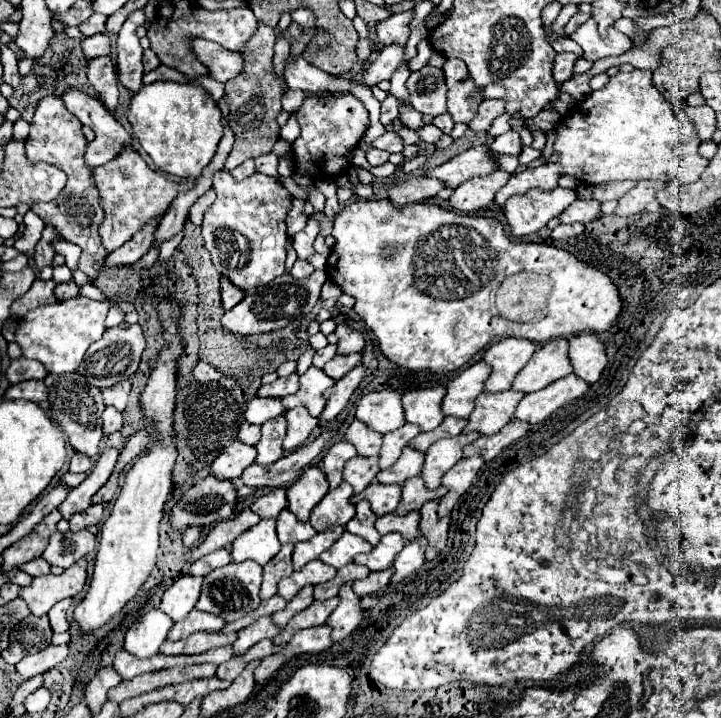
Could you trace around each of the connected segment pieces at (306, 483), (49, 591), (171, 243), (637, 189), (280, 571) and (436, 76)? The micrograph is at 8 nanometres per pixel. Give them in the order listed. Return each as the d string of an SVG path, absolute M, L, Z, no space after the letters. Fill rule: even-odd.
M318 466L306 468L300 478L288 486L288 508L296 514L298 520L308 520L310 510L326 496L328 480Z
M86 558L78 560L58 576L56 574L36 576L30 586L18 592L18 596L28 604L34 616L42 616L56 602L80 594L84 584L86 584Z
M183 230L180 231L176 236L174 236L171 240L165 242L162 244L160 248L160 254L159 254L159 260L165 261L170 256L172 256L173 252L175 251L175 248L177 248L177 245L181 242L183 238Z
M642 180L638 182L632 190L628 190L616 206L616 216L632 216L638 212L644 212L646 204L654 200L658 188L662 188L662 184L658 186L658 182L652 180Z
M284 544L282 550L264 566L264 580L260 590L262 600L268 600L270 596L274 596L278 582L292 574L292 550L294 550L294 544Z
M424 66L418 72L412 72L406 88L410 92L410 104L428 116L440 116L446 112L446 82L440 68Z

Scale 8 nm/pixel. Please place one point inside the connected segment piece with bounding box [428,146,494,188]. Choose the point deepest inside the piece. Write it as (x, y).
(477, 161)

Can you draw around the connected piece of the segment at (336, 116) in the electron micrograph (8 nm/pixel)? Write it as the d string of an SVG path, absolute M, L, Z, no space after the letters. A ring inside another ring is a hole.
M348 92L306 96L304 104L296 112L296 120L302 128L300 138L292 144L294 166L300 172L310 172L314 180L318 178L336 178L346 172L348 158L356 148L358 140L368 130L368 110L360 100Z

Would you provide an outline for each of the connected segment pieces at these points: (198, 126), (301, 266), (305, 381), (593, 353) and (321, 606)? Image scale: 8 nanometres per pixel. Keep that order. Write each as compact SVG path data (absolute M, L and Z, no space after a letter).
M152 82L142 86L132 98L128 120L134 136L154 160L154 164L172 176L194 180L216 154L222 138L222 112L212 96L198 82Z
M296 258L294 266L292 266L292 270L290 270L290 274L292 274L294 278L306 278L306 276L310 276L312 272L314 272L312 264L306 262L306 260L300 260L300 258Z
M310 366L302 376L300 376L300 390L292 396L282 398L286 410L304 406L314 418L318 418L326 406L324 392L334 386L334 380L328 378L320 368Z
M582 332L570 338L570 360L574 374L588 384L594 384L608 364L606 344L596 334Z
M334 596L334 598L330 598L330 600L324 600L324 602L316 602L316 600L314 600L306 610L302 610L300 614L296 614L296 616L286 624L286 628L274 638L274 644L282 646L282 644L286 644L298 630L326 624L328 616L334 612L334 608L338 606L338 602L340 602L338 596Z

